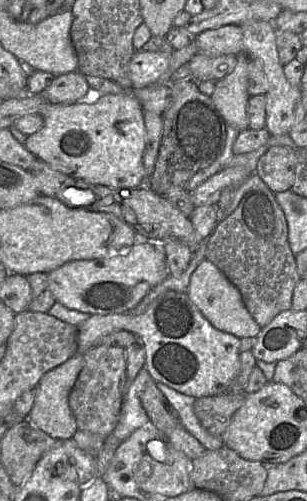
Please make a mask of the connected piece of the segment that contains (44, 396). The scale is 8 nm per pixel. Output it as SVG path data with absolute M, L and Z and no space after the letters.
M76 353L64 363L45 373L35 388L33 406L28 415L29 421L36 428L56 440L73 439L78 430L69 406L69 395L83 365L83 354Z

